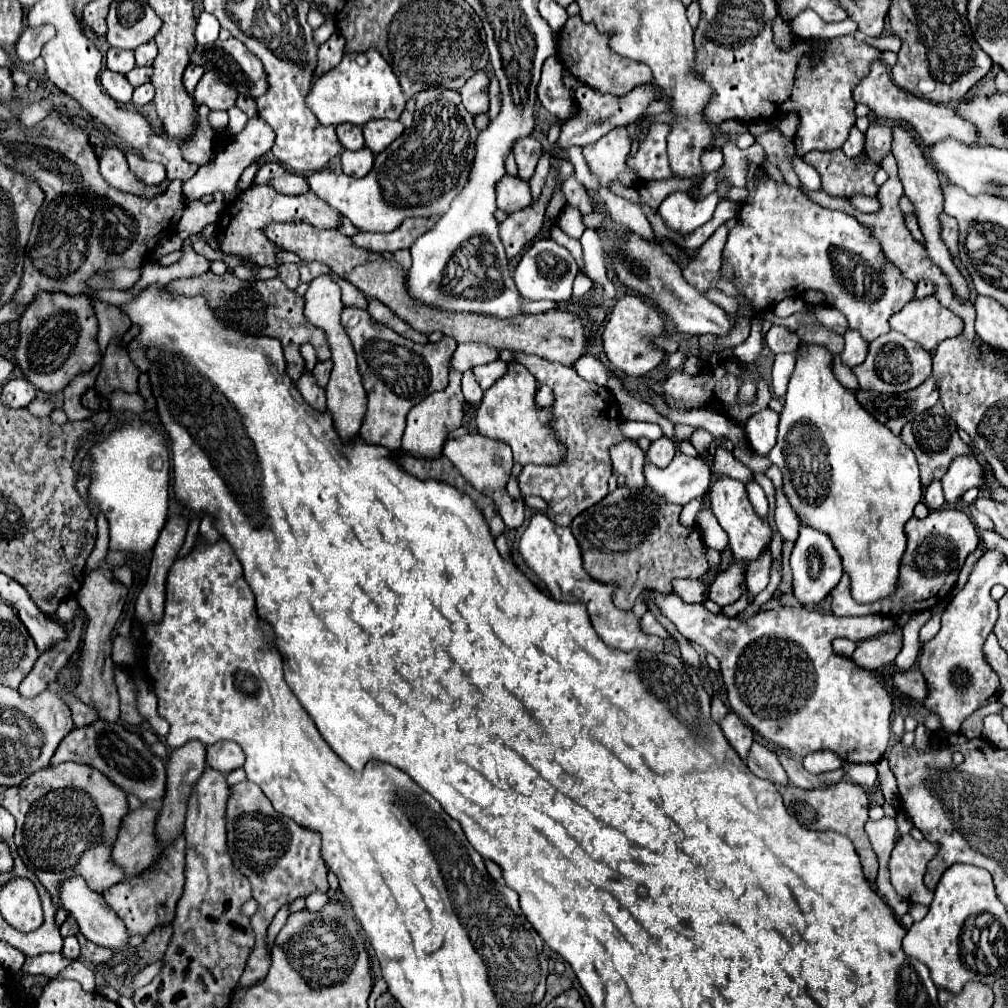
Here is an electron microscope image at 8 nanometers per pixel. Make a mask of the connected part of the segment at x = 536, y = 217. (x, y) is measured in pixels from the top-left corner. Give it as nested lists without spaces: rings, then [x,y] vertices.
[[[551,167],[549,175],[545,179],[545,187],[541,191],[541,199],[537,199],[529,209],[525,207],[517,213],[507,215],[507,219],[499,225],[501,241],[505,245],[509,259],[519,255],[525,249],[525,245],[529,245],[541,233],[543,223],[545,223],[545,209],[547,209],[547,203],[553,195],[555,187],[557,187],[557,171],[555,171],[555,167]]]

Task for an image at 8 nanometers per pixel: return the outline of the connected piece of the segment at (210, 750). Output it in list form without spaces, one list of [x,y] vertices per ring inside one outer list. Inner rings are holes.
[[[221,741],[207,747],[207,765],[221,773],[231,773],[239,769],[243,763],[245,763],[245,753],[233,741]]]

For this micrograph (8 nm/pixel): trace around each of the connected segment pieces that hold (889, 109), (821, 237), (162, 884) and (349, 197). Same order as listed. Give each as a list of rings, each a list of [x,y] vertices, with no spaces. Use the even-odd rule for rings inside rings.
[[[875,61],[873,67],[871,67],[871,73],[867,77],[861,79],[861,83],[855,87],[853,91],[853,97],[857,103],[865,103],[871,107],[871,111],[877,115],[877,117],[885,117],[885,119],[891,119],[891,121],[905,121],[909,123],[915,133],[921,137],[923,145],[931,145],[931,143],[937,143],[941,139],[957,139],[965,145],[985,145],[981,143],[981,137],[977,135],[977,129],[967,121],[967,119],[961,119],[961,115],[955,113],[955,109],[951,105],[941,105],[941,103],[925,103],[927,99],[919,99],[919,97],[913,97],[905,91],[901,91],[889,77],[889,71],[887,67],[881,63],[881,61]]]
[[[749,163],[745,187],[749,195],[739,207],[735,227],[729,231],[723,249],[727,261],[721,267],[723,277],[741,291],[737,315],[751,317],[757,310],[770,310],[788,296],[819,290],[827,295],[825,303],[843,311],[849,321],[849,329],[861,331],[865,341],[885,335],[891,329],[889,317],[913,299],[915,283],[907,281],[897,267],[891,267],[871,231],[847,213],[831,211],[813,203],[799,187],[777,183],[759,165]],[[837,251],[857,255],[865,265],[879,273],[879,281],[883,285],[883,295],[879,299],[857,299],[843,285],[843,275],[835,267],[833,257]]]
[[[181,835],[173,845],[167,847],[165,855],[149,871],[109,887],[103,893],[103,897],[125,921],[131,935],[141,933],[145,937],[149,935],[149,931],[153,931],[153,927],[171,923],[175,919],[175,907],[183,893],[183,885],[185,885],[185,837]],[[139,919],[141,919],[141,931],[139,931]]]
[[[427,89],[421,91],[415,99],[417,99],[417,109],[413,125],[405,129],[403,135],[397,141],[393,141],[389,149],[385,149],[375,157],[375,165],[369,175],[357,179],[321,169],[307,177],[311,191],[319,195],[325,203],[329,203],[333,209],[341,211],[361,231],[391,233],[407,217],[433,217],[433,215],[441,217],[449,209],[449,203],[453,201],[457,191],[461,191],[463,183],[467,181],[475,153],[477,129],[473,125],[473,115],[461,103],[459,91]]]

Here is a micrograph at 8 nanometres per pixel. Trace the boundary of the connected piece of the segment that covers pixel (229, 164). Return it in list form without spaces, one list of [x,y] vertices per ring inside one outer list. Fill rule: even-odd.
[[[259,115],[251,117],[247,121],[245,129],[239,135],[235,135],[233,141],[229,141],[225,145],[223,151],[221,151],[221,147],[217,149],[213,163],[199,167],[199,171],[189,181],[183,183],[183,193],[185,193],[187,201],[201,199],[203,195],[209,195],[209,193],[215,193],[215,191],[223,193],[223,199],[225,201],[233,199],[235,197],[235,191],[237,191],[237,181],[239,181],[241,173],[245,171],[245,167],[251,165],[255,159],[259,159],[263,153],[267,153],[273,147],[273,141],[275,141],[275,135],[273,135],[273,129],[269,127],[269,123],[265,123],[265,119],[261,119]]]

